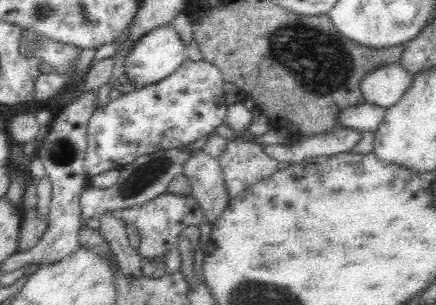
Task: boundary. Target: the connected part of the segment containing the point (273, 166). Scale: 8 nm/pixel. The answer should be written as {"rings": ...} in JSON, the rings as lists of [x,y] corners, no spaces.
{"rings":[[[232,139],[217,157],[222,169],[228,201],[253,183],[266,179],[278,170],[278,162],[266,155],[263,147],[252,147],[252,139]]]}

